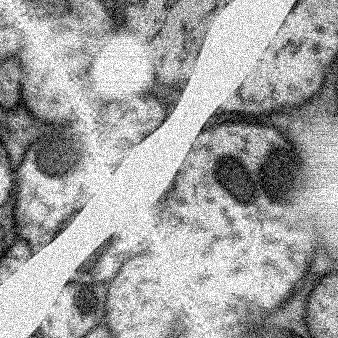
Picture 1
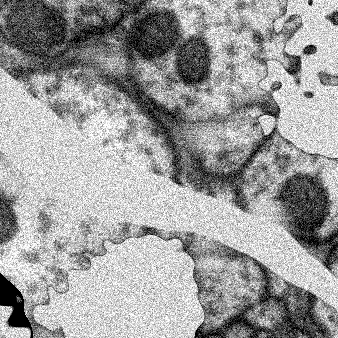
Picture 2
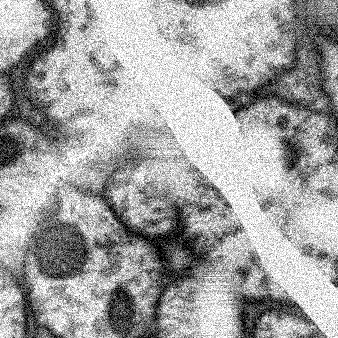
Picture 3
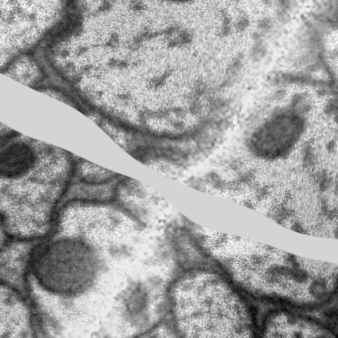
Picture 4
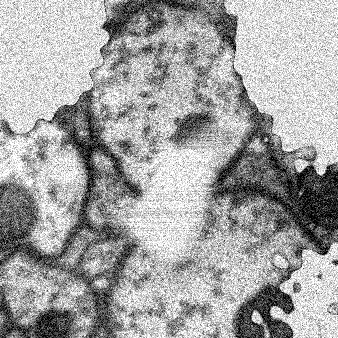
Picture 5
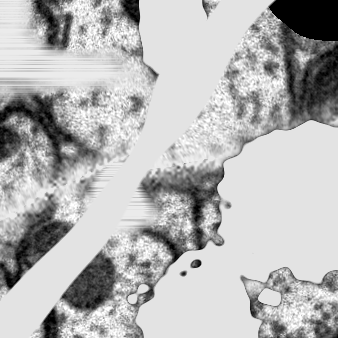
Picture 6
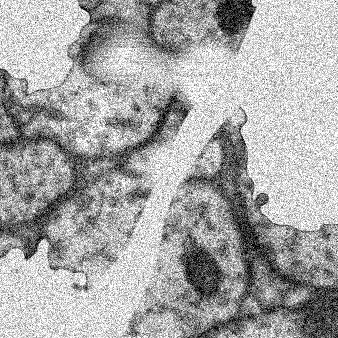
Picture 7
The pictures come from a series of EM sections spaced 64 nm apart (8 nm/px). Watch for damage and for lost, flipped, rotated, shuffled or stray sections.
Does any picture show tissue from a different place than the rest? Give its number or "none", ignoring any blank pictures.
none

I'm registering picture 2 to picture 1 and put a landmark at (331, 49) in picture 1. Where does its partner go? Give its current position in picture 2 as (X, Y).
(39, 77)

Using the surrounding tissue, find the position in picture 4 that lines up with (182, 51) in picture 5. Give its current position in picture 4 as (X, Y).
(323, 218)

